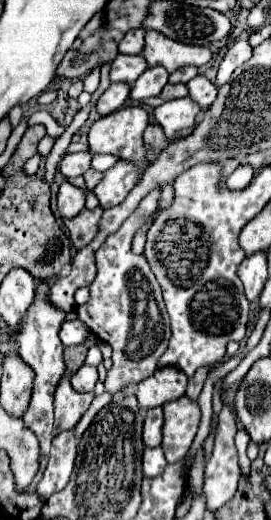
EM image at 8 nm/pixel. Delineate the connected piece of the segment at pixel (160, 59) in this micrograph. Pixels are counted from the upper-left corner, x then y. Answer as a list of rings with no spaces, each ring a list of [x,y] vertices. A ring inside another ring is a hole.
[[[156,30],[146,32],[146,44],[144,44],[142,56],[146,58],[148,66],[164,66],[168,72],[174,72],[176,68],[182,68],[188,64],[194,64],[200,68],[212,60],[212,54],[206,46],[174,42]]]

